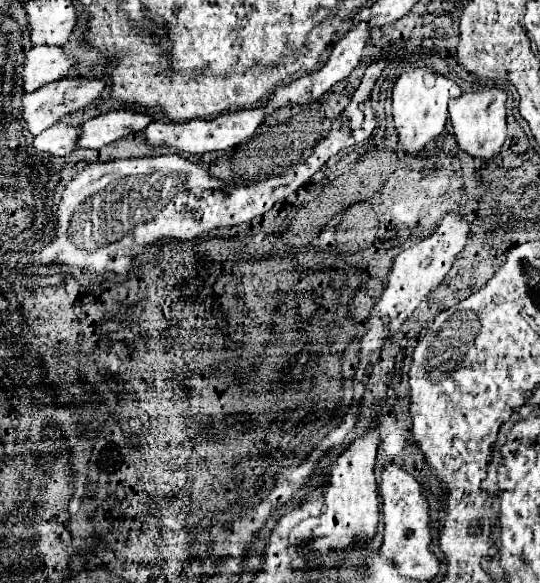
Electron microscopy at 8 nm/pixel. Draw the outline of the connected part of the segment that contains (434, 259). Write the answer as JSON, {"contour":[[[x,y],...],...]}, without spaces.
{"contour":[[[449,212],[439,228],[423,242],[411,246],[409,250],[401,252],[389,272],[389,284],[383,290],[383,296],[375,302],[371,318],[369,318],[369,332],[365,334],[363,342],[361,342],[361,356],[359,356],[359,374],[353,380],[353,388],[355,388],[355,398],[361,400],[363,392],[365,392],[365,368],[379,356],[383,344],[395,336],[401,328],[401,324],[413,314],[413,310],[419,306],[419,302],[431,294],[433,290],[437,290],[443,282],[443,278],[447,276],[447,272],[451,270],[457,254],[465,248],[467,244],[467,236],[469,236],[469,224],[461,214]]]}

